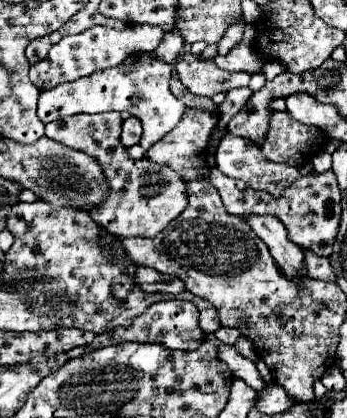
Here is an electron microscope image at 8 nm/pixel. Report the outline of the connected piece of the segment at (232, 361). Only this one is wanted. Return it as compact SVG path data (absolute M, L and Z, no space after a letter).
M207 335L207 339L213 341L213 343L219 347L219 353L221 353L219 357L221 357L221 359L223 359L231 369L233 369L233 375L235 375L235 377L245 379L245 383L249 383L249 385L251 385L259 395L265 391L263 379L261 379L261 375L259 375L259 371L257 371L253 359L245 359L243 355L237 353L235 347L219 343L219 341L215 339L215 335Z

